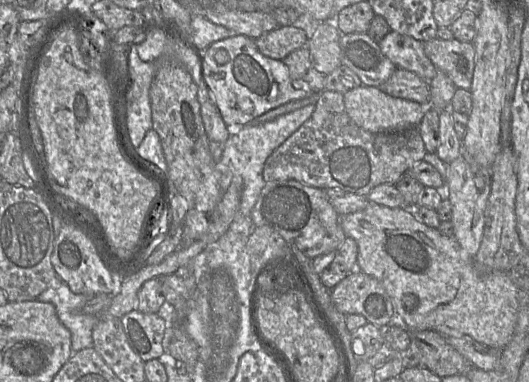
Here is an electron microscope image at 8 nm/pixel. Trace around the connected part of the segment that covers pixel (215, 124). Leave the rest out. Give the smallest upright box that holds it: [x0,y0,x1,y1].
[197,80,229,142]

